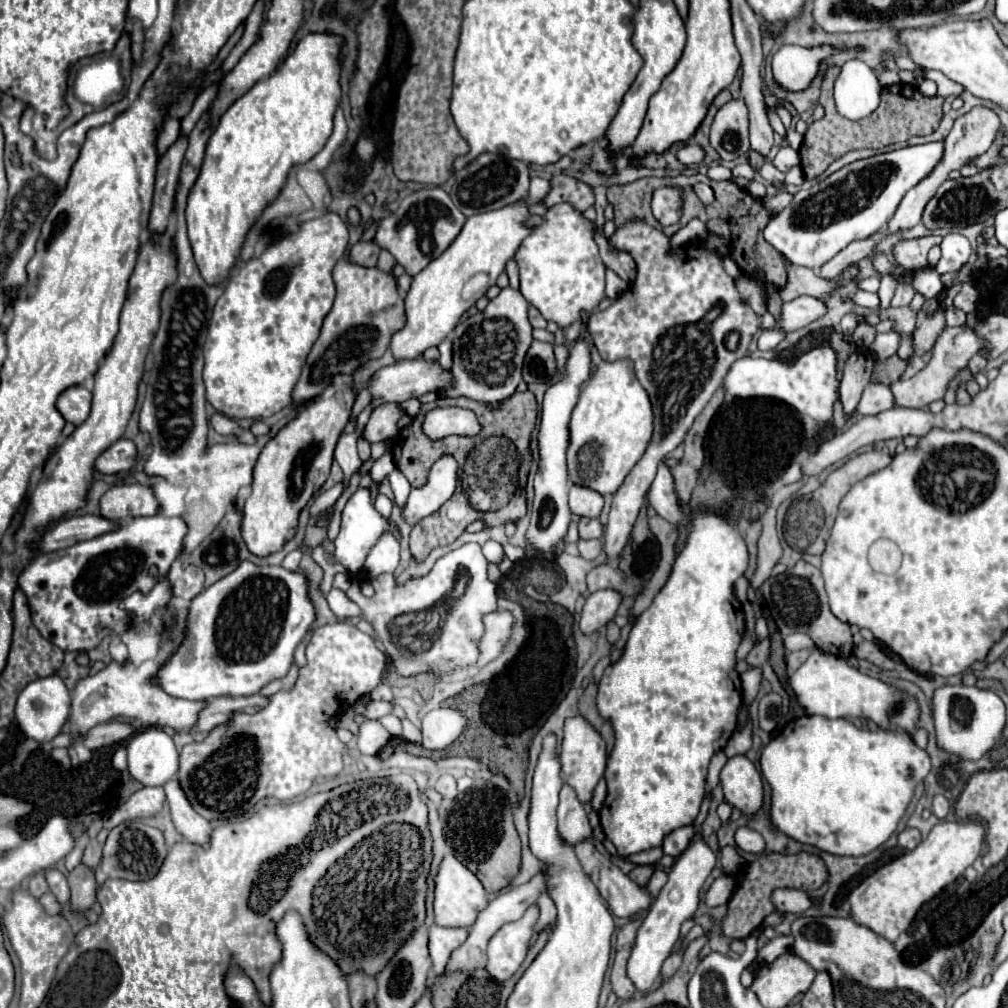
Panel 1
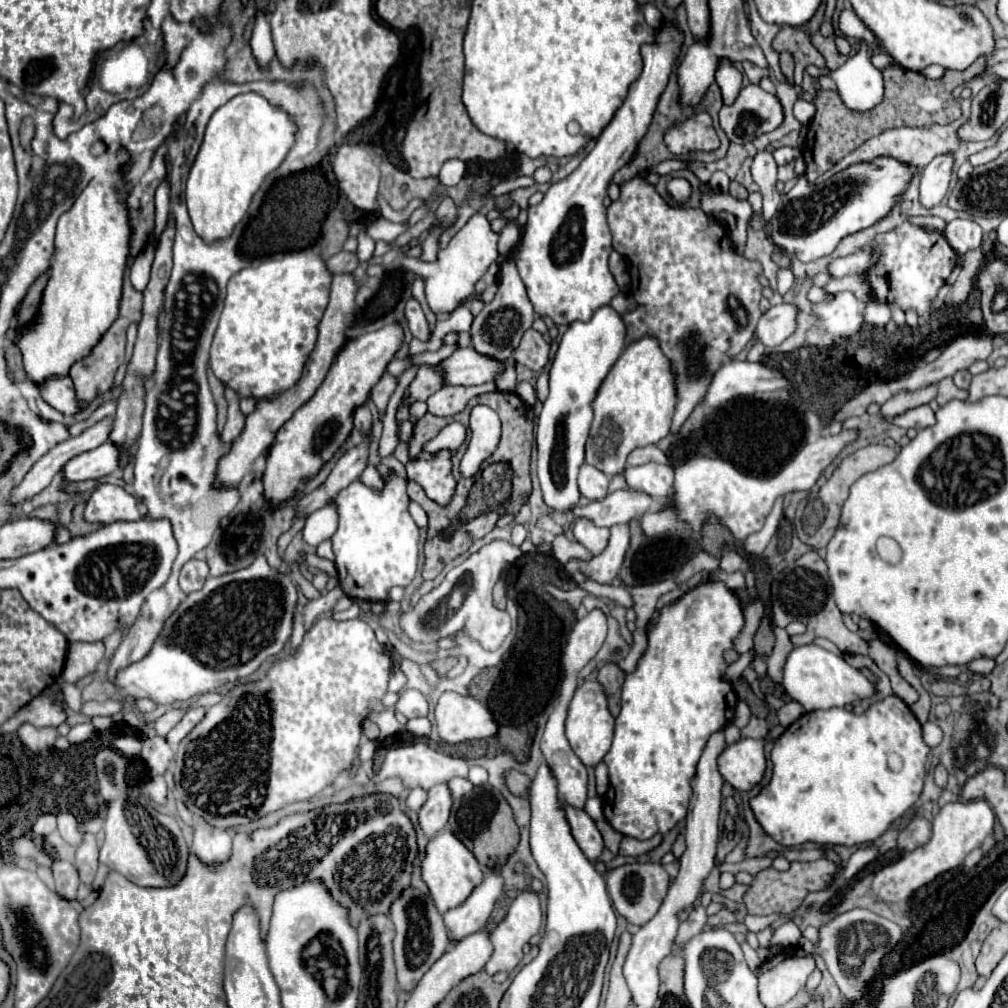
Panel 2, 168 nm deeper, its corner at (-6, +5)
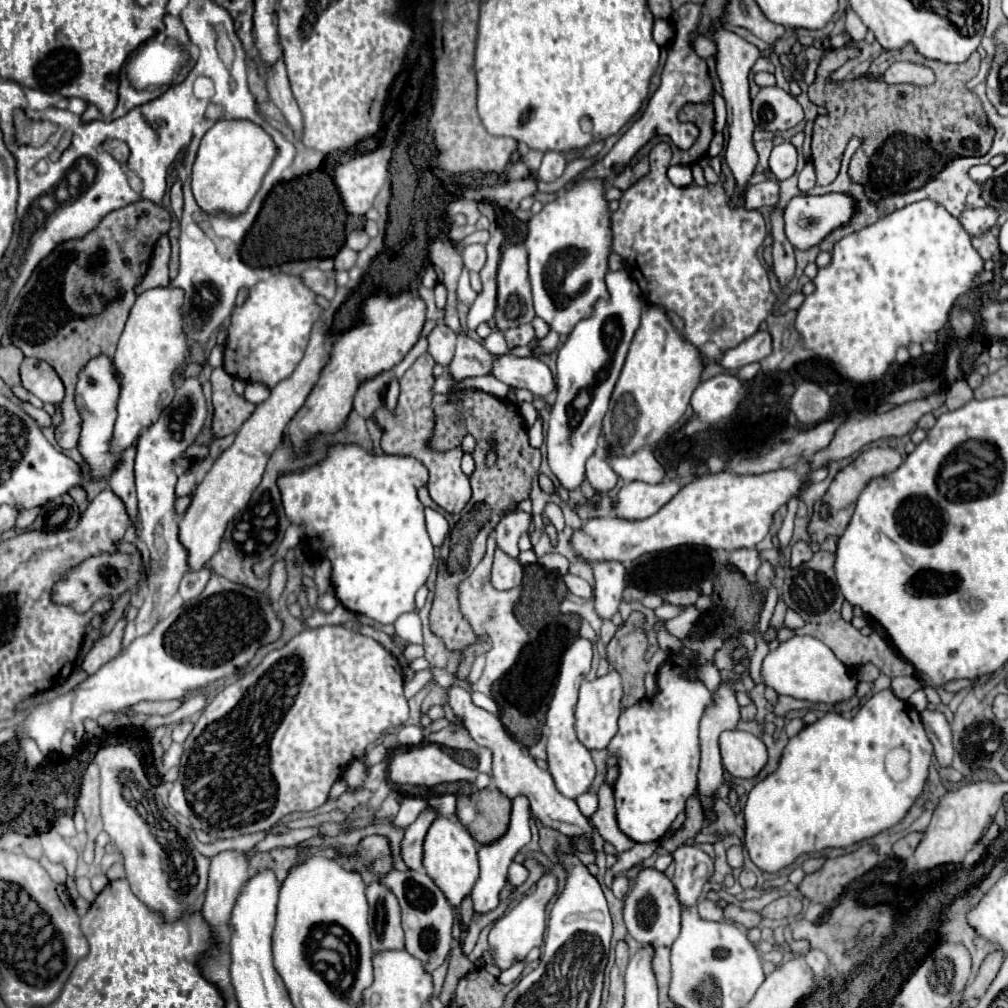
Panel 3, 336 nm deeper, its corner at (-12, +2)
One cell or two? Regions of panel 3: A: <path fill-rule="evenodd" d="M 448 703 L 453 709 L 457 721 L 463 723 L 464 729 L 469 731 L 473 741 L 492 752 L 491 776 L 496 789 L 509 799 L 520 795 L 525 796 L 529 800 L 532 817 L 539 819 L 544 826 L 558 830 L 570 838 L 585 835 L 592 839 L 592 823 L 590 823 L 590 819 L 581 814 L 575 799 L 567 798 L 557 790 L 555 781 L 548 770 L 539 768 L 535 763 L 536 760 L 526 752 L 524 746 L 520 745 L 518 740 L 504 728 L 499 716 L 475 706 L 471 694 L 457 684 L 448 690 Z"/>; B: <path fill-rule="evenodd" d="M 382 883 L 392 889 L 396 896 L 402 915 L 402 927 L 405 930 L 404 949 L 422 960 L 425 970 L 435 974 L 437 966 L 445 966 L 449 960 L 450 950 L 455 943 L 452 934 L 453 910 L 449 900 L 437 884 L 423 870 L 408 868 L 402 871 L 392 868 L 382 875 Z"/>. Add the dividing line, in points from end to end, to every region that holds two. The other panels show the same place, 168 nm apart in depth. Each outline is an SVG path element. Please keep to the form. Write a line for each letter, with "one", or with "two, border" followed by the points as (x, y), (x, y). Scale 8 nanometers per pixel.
A: one
B: one

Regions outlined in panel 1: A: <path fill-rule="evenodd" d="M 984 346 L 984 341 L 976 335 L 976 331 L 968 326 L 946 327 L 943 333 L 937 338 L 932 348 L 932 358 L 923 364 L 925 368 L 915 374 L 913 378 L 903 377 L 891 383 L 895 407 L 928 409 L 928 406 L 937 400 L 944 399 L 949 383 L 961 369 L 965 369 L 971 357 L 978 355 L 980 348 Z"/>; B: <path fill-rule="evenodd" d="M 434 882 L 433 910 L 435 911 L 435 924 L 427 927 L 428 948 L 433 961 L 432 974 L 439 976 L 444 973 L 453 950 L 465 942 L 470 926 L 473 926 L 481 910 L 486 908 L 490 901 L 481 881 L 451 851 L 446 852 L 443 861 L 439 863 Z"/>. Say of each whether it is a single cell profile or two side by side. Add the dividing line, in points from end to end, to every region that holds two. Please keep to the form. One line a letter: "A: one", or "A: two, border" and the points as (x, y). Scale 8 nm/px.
A: one
B: two, border (435, 923), (452, 926), (469, 928)

